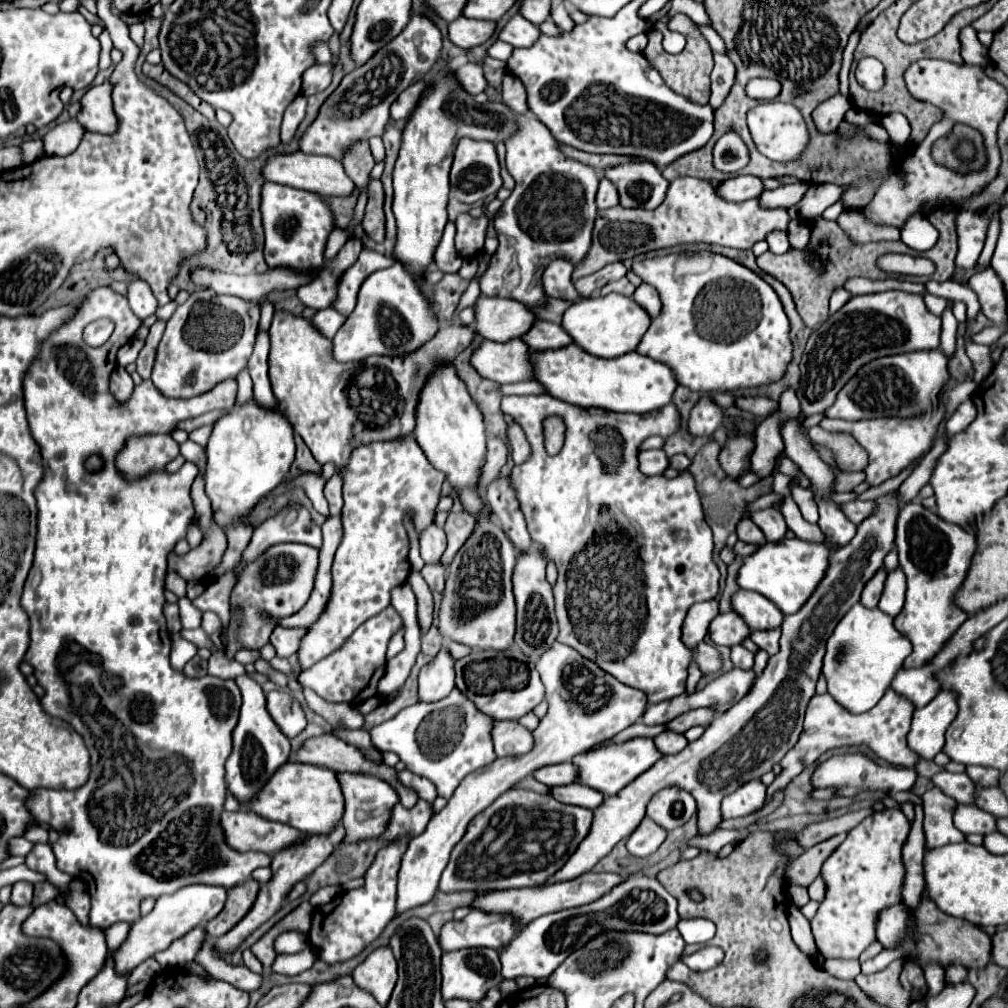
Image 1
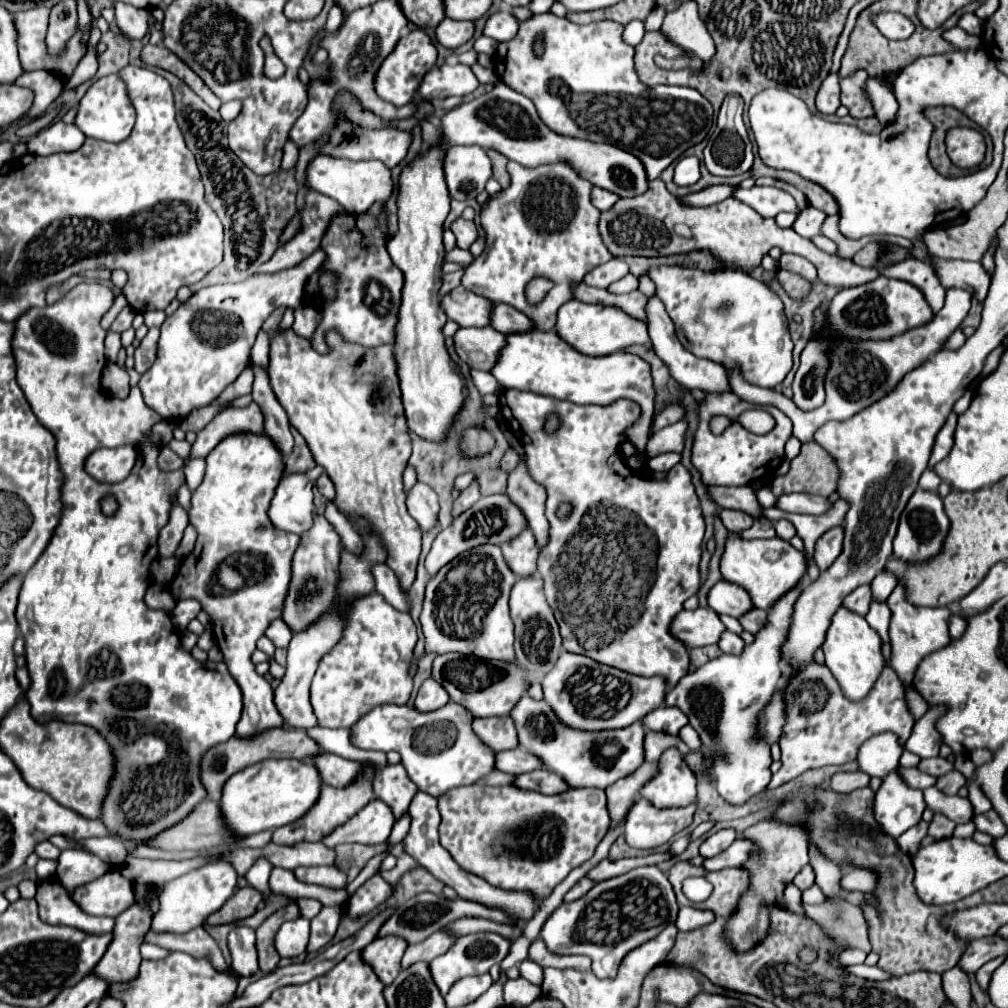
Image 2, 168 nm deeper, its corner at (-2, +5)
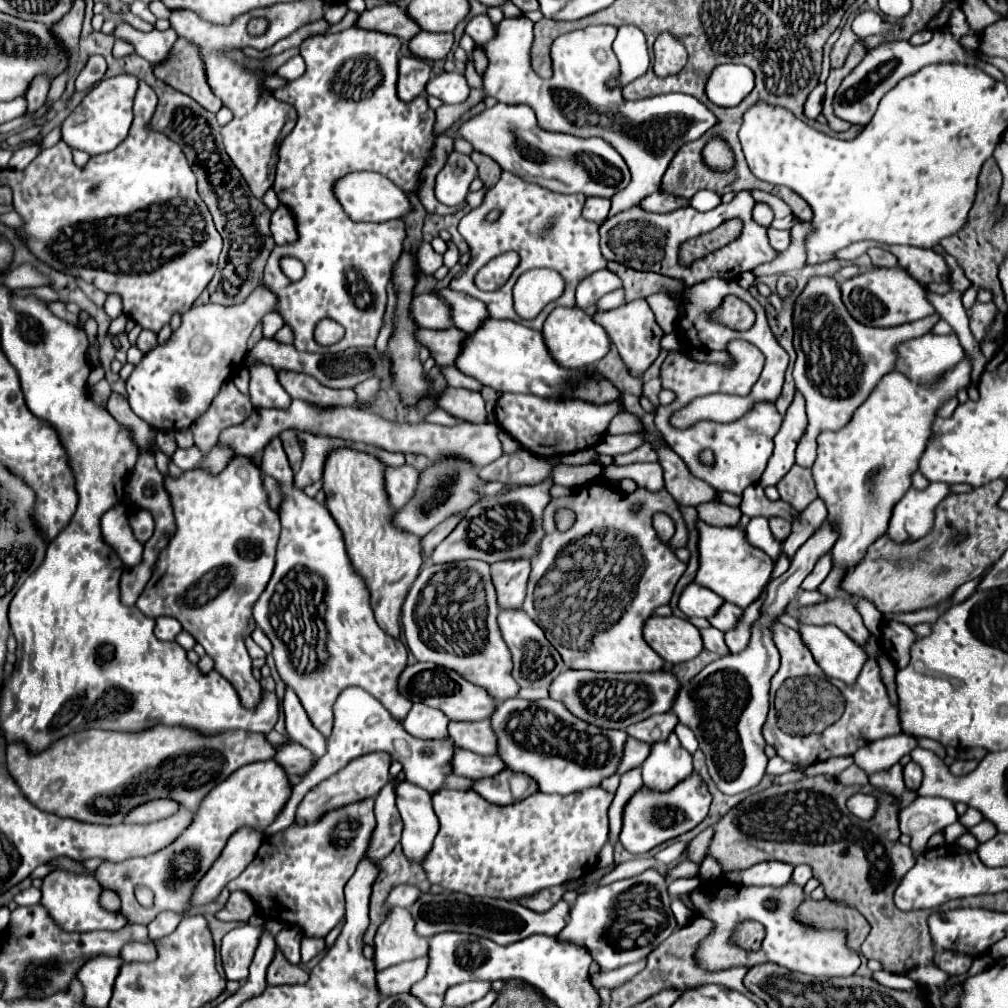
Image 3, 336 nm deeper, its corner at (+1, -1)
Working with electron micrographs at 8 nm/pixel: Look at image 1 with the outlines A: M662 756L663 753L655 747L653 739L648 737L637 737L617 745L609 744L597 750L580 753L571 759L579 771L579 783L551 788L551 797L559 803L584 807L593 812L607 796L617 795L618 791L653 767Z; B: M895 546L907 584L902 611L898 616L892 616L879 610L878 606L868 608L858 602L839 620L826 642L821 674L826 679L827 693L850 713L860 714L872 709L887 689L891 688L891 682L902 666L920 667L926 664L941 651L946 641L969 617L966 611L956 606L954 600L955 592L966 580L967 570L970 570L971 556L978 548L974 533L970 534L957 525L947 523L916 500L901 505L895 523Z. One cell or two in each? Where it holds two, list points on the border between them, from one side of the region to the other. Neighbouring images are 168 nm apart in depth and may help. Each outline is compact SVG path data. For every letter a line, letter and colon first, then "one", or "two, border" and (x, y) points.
A: two, border (579, 783), (587, 785), (606, 796)
B: two, border (895, 616), (893, 624), (908, 639), (912, 648), (903, 660), (903, 665)

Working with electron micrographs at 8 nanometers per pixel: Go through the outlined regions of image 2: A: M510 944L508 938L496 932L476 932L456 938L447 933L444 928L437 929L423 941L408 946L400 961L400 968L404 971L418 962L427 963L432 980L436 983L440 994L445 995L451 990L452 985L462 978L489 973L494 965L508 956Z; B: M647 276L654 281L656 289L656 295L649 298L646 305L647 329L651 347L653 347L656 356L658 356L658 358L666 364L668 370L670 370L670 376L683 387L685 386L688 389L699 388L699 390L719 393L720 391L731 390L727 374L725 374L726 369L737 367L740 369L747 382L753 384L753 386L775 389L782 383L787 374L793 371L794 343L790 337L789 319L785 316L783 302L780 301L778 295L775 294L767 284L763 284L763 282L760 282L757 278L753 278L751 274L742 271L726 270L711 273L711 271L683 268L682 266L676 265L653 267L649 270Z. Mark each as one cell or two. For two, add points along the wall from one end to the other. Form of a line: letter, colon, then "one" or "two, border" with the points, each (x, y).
A: two, border (457, 938), (444, 953), (427, 963)
B: two, border (654, 295), (669, 315), (677, 340), (698, 357), (716, 361), (725, 369)

